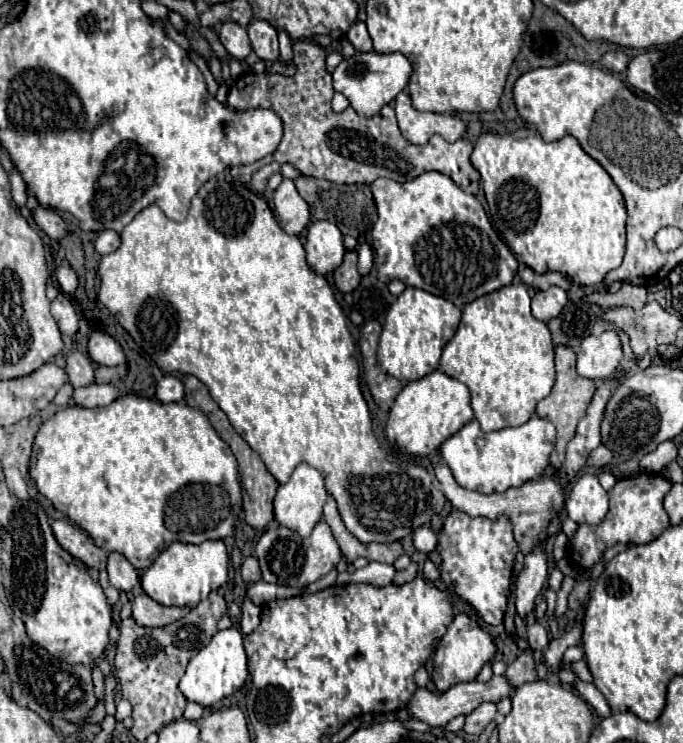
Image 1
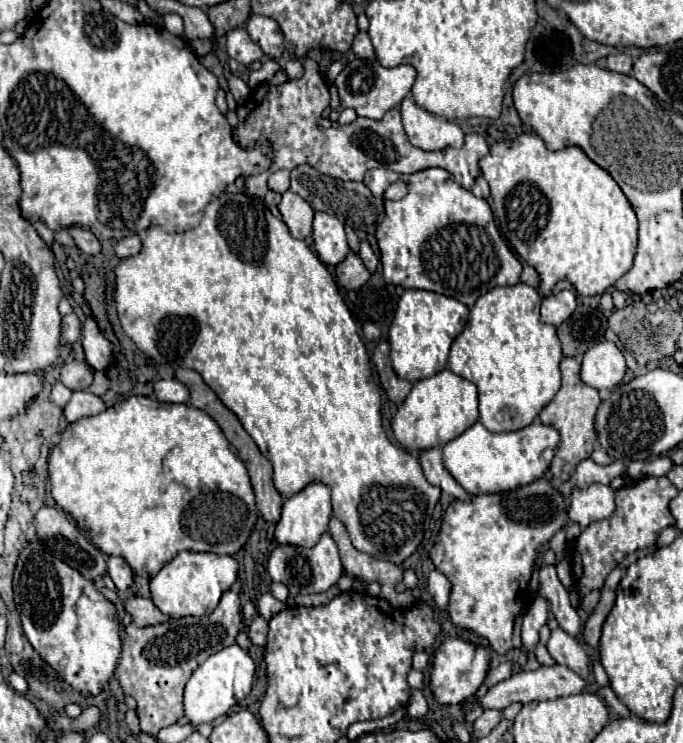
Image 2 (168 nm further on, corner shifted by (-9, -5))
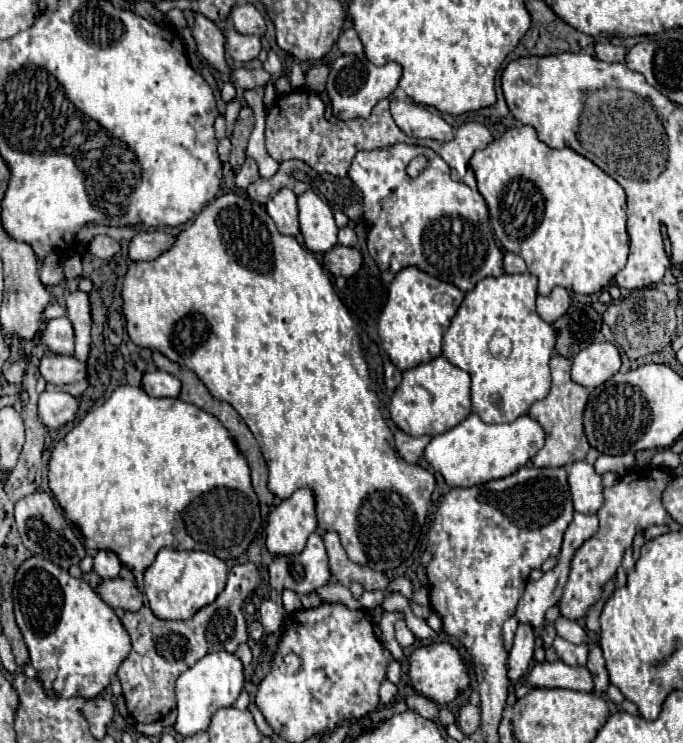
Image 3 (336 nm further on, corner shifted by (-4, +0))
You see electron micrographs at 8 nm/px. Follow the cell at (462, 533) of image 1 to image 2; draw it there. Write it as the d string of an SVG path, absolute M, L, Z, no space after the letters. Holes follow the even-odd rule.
M539 478L513 492L483 494L475 496L471 502L455 500L445 512L441 530L431 550L431 560L435 568L443 572L453 584L447 606L451 622L459 628L473 630L475 634L487 638L495 652L505 654L513 646L511 644L513 622L517 606L523 604L523 588L527 588L537 548L543 542L551 540L555 532L565 526L565 522L567 522L567 498L563 498L561 492L545 478Z

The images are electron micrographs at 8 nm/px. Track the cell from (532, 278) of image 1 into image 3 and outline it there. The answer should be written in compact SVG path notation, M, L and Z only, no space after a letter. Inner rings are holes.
M504 251L504 271L506 273L524 273L526 271L526 263L520 255L514 255L514 253L508 253Z

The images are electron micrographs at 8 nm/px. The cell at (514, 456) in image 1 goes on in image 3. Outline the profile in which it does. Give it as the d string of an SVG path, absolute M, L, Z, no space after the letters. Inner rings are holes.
M470 413L450 431L434 435L424 449L424 459L444 477L450 487L474 487L504 475L512 475L512 471L526 465L542 445L544 429L528 415L522 415L506 425L488 425L476 413Z

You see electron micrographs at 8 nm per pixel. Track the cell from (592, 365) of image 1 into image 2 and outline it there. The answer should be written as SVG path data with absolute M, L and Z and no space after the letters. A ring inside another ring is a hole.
M599 342L583 356L581 380L601 394L607 394L625 376L625 370L627 366L619 346L613 342Z

